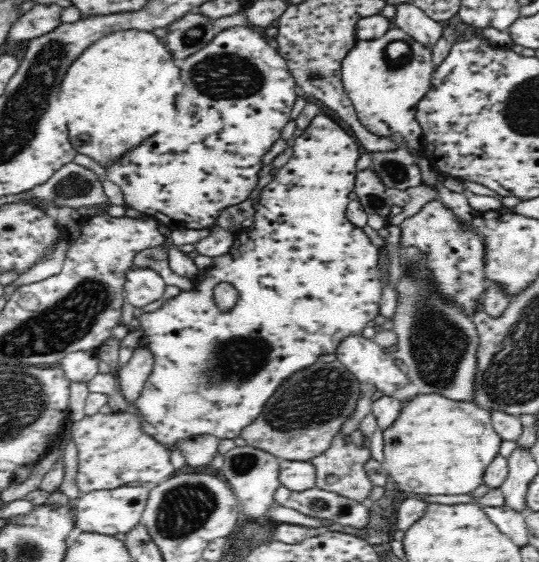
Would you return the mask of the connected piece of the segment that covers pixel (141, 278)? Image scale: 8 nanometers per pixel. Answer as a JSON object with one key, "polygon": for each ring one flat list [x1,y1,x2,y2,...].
{"polygon":[[130,269,124,283,124,297,127,304,141,308,162,298,165,280,154,270]]}

